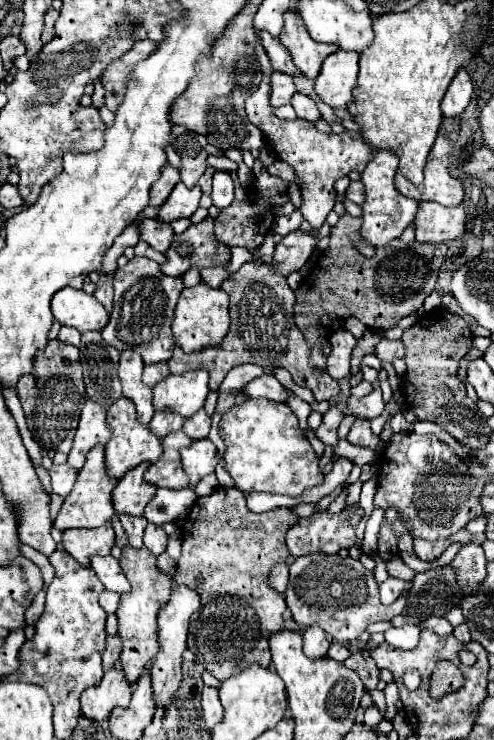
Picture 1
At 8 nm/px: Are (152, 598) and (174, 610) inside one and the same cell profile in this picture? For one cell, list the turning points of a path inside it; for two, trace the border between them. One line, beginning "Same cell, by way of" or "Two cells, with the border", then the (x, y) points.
Two cells, with the border (150, 670), (152, 669), (152, 662), (155, 660), (155, 657), (159, 652), (158, 616), (161, 612), (161, 609), (169, 602), (173, 585)

